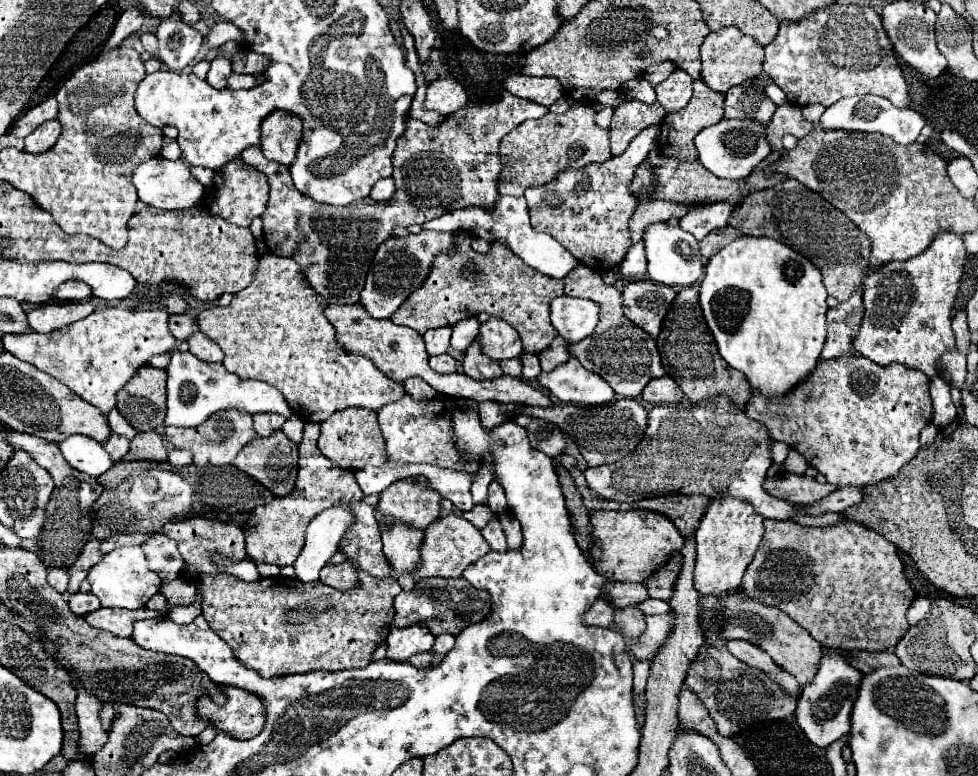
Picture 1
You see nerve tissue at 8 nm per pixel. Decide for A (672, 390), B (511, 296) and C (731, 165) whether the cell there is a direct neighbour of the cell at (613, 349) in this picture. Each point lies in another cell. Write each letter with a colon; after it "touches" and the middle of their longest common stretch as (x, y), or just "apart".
A: touches (649, 382)
B: touches (563, 286)
C: apart

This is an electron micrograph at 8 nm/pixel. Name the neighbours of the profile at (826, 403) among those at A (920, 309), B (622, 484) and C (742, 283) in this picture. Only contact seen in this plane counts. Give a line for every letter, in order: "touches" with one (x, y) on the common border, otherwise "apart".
A: touches (892, 363)
B: touches (759, 423)
C: touches (786, 391)

